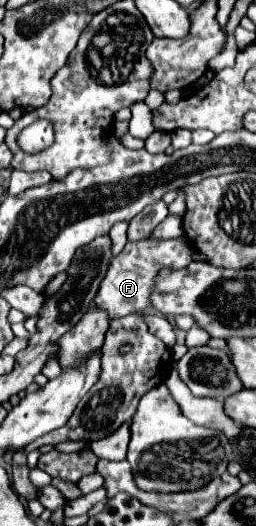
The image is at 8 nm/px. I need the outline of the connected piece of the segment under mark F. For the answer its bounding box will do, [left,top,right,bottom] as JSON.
[96,238,192,318]

